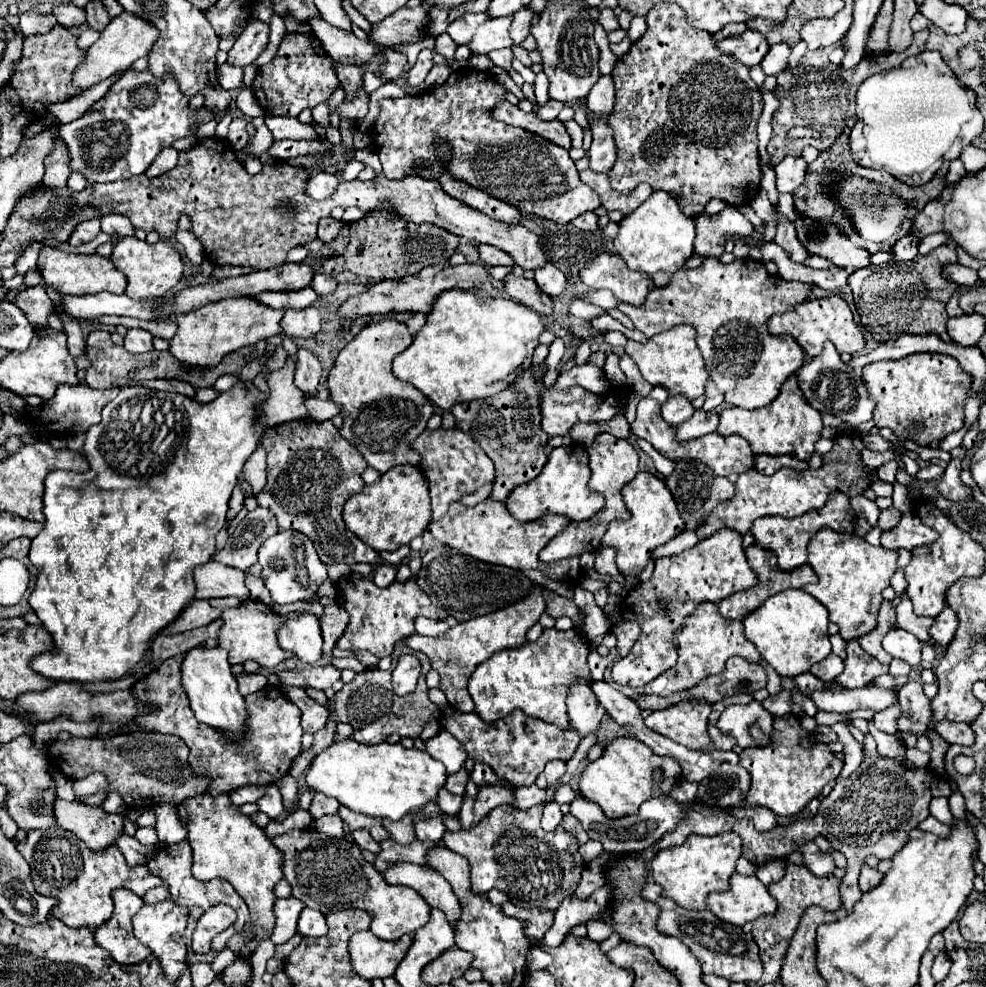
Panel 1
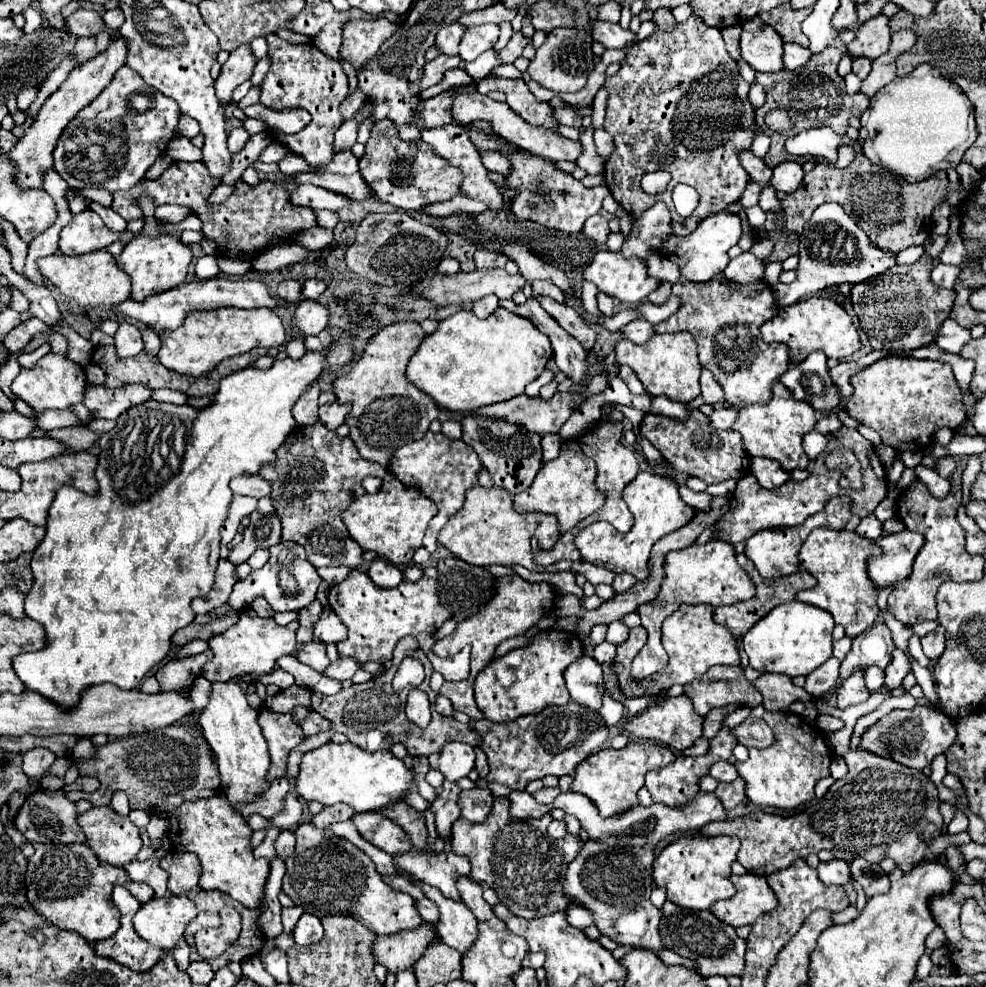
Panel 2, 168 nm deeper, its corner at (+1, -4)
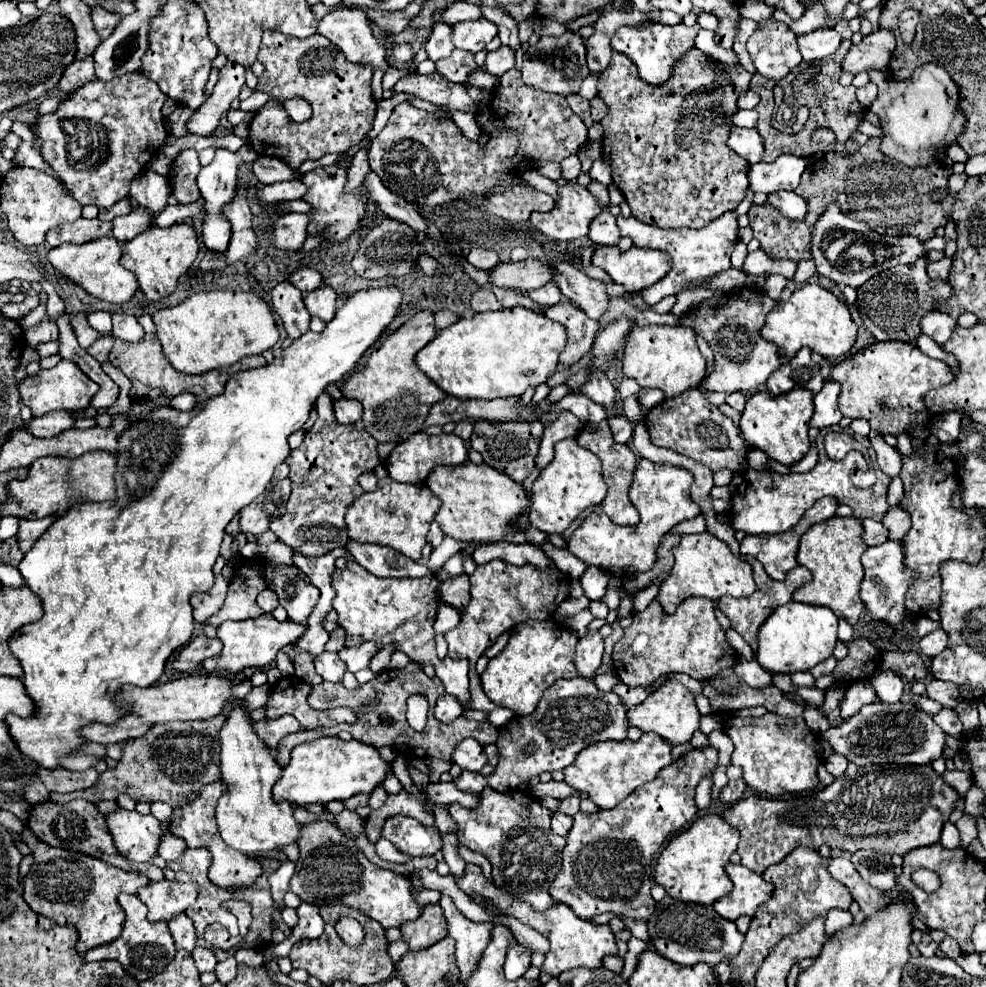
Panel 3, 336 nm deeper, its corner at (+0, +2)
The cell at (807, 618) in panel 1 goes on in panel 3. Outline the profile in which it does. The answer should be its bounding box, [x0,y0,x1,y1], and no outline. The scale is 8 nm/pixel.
[756,600,838,674]

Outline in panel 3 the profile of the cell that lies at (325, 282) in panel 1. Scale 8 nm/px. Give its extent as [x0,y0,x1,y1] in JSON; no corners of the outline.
[288,268,322,292]

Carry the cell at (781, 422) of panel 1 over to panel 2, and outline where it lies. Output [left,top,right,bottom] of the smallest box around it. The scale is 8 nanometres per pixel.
[731,382,817,472]

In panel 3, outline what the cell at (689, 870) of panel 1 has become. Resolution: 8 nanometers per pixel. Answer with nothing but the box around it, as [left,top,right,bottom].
[654,814,738,906]

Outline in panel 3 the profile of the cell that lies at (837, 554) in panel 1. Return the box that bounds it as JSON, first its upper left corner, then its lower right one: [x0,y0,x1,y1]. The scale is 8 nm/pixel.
[792,516,866,624]

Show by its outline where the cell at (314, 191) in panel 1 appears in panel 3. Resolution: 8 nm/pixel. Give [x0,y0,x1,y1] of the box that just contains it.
[258,180,306,204]

